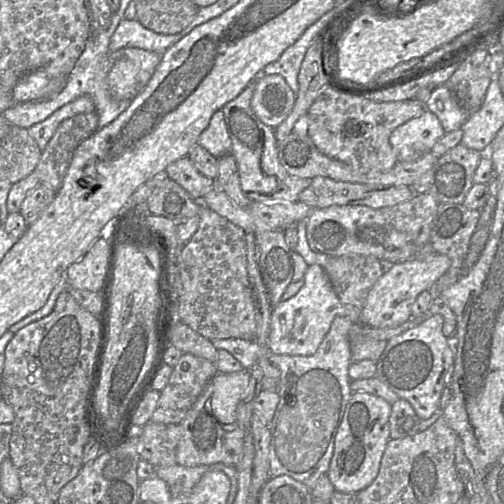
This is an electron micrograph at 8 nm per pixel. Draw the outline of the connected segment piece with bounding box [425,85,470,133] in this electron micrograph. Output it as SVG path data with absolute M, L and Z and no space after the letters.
M439 85L432 90L425 107L439 119L446 133L461 129L470 115L446 85Z

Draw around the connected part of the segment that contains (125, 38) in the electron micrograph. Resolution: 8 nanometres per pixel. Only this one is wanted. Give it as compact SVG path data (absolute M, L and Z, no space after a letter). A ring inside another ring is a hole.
M122 19L114 31L109 44L111 53L123 48L139 48L162 55L191 31L186 27L180 33L163 35L142 26L137 20Z

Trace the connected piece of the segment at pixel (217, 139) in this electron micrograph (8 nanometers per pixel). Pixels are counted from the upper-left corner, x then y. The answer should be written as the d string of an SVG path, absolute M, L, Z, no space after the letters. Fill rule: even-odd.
M222 109L212 115L208 127L200 134L197 144L216 158L231 154L232 141Z

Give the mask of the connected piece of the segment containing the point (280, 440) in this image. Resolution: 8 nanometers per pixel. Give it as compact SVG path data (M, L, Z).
M336 316L317 351L310 356L272 354L271 360L278 366L281 376L277 392L279 402L270 421L269 464L270 475L289 475L312 489L323 474L328 473L334 452L334 443L344 411L351 398L351 379L348 375L352 363L349 345L349 330L352 320L347 316Z

